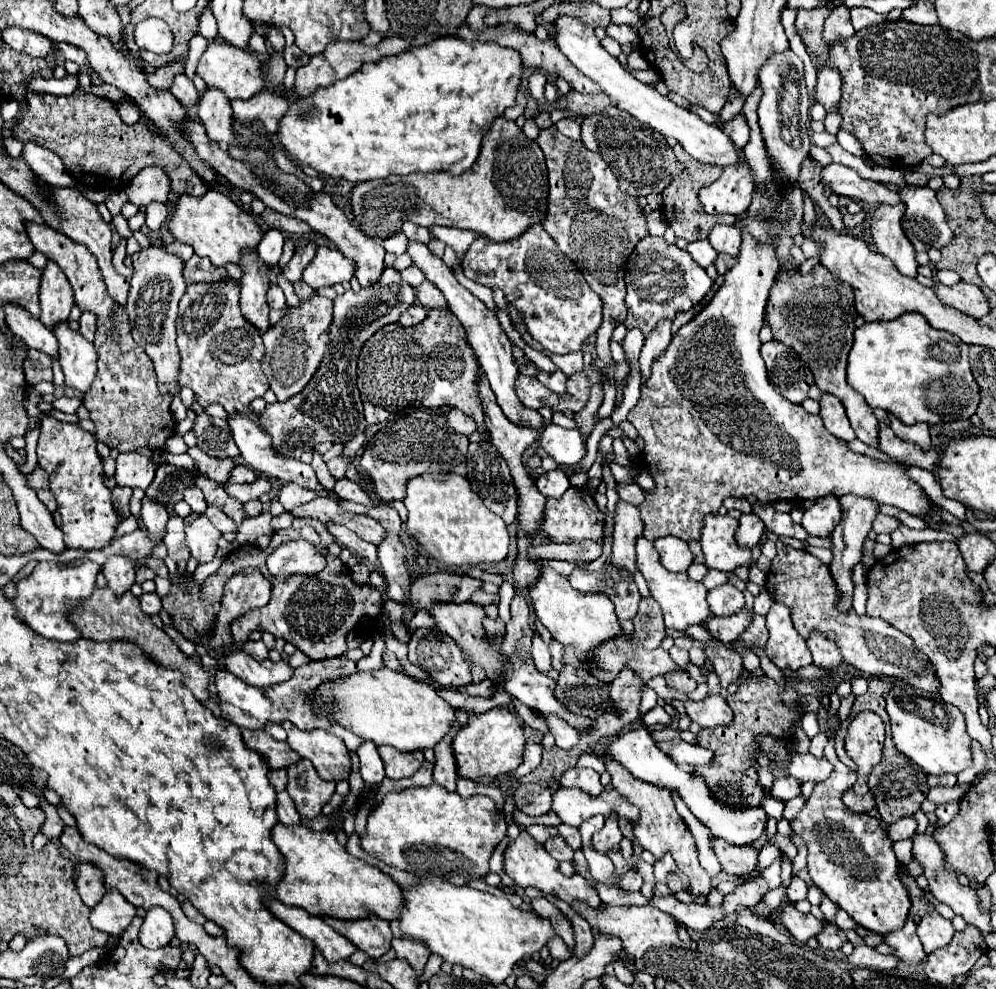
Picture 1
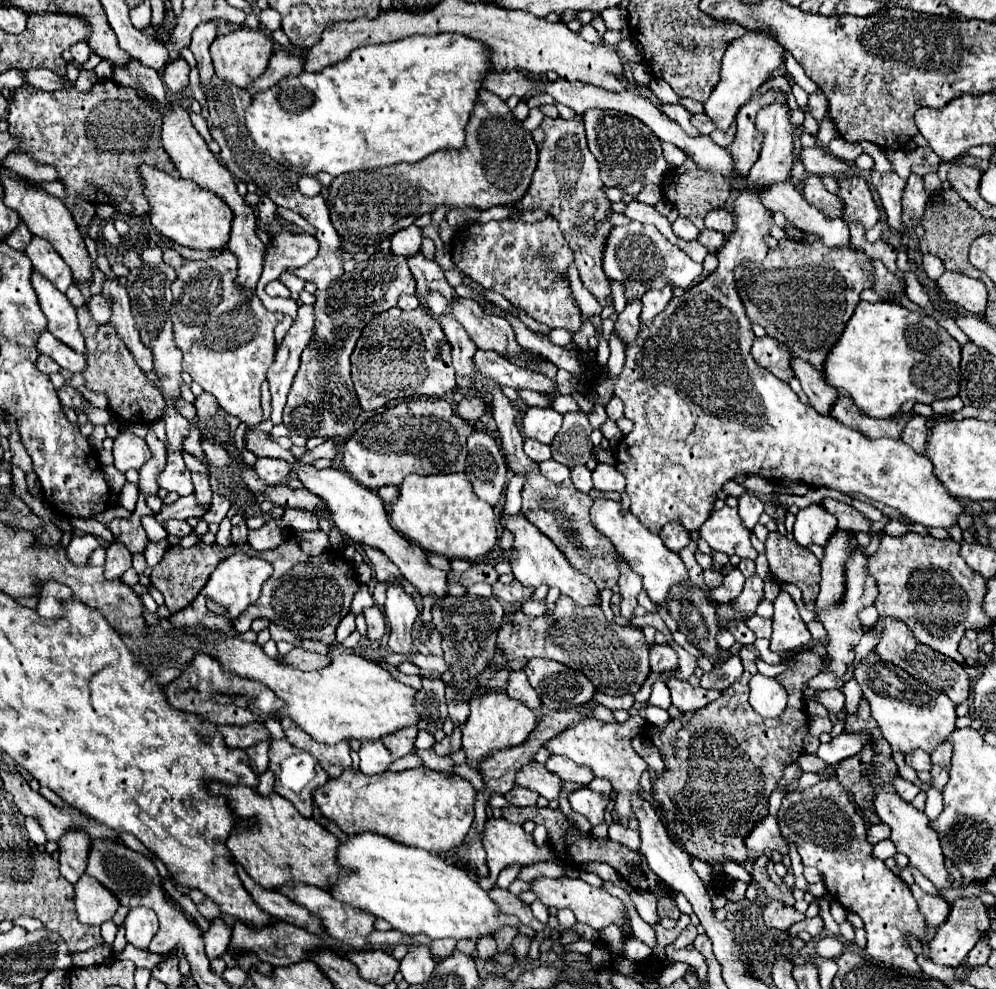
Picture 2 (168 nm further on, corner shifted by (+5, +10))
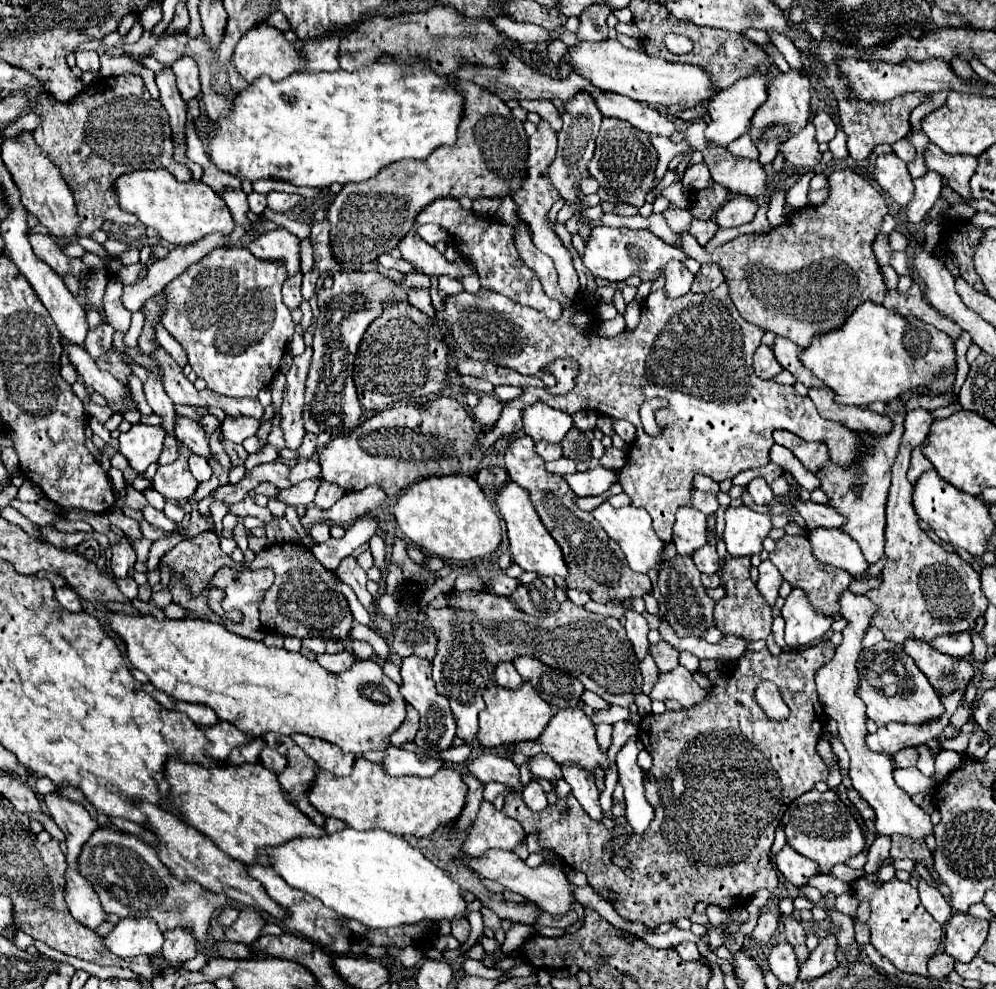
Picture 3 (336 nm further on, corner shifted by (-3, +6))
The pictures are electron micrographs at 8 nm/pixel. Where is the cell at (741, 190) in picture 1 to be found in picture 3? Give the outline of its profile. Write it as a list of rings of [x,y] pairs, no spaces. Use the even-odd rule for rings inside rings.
[[[790,70],[788,74],[778,74],[776,78],[770,80],[768,84],[768,100],[756,110],[754,118],[752,118],[752,132],[748,132],[754,140],[754,144],[760,150],[758,162],[762,166],[772,164],[776,154],[778,154],[778,146],[780,140],[772,138],[772,140],[760,140],[760,132],[764,132],[764,128],[770,128],[772,124],[784,124],[786,128],[786,136],[792,136],[792,132],[800,132],[800,128],[804,128],[804,124],[810,118],[810,90],[820,82],[816,72],[808,72],[808,76],[804,76],[802,72]]]

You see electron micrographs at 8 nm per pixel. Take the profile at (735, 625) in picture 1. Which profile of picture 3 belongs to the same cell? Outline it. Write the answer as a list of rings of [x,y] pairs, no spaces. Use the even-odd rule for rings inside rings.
[[[770,560],[760,562],[758,572],[760,572],[760,578],[758,578],[756,586],[758,586],[762,598],[764,598],[770,606],[774,606],[774,604],[776,604],[776,598],[778,598],[778,588],[780,588],[780,584],[782,584],[782,576],[780,576],[780,572],[776,570],[776,566],[774,566]]]

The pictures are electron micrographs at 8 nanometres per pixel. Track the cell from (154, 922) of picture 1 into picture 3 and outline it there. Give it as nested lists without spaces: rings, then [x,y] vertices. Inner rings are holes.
[[[122,918],[114,930],[104,938],[104,944],[110,952],[122,958],[138,954],[156,954],[160,952],[164,936],[154,918]]]

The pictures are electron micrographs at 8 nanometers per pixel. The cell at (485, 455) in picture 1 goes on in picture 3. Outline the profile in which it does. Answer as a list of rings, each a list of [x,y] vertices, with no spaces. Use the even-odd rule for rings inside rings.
[[[486,466],[478,472],[476,482],[480,484],[482,490],[498,490],[508,482],[508,474],[500,466]]]

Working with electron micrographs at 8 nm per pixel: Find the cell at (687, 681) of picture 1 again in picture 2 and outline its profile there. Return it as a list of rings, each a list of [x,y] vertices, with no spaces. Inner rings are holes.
[[[652,644],[650,646],[650,672],[662,674],[664,670],[676,668],[678,656],[668,644]]]

